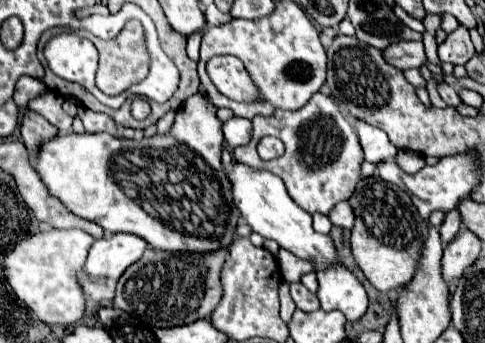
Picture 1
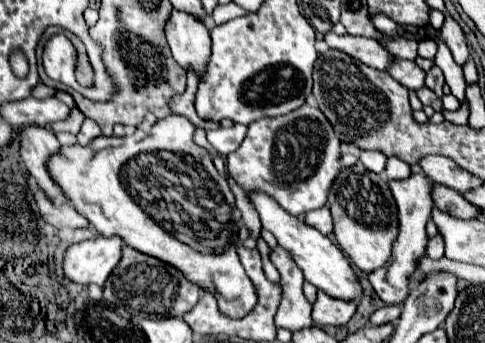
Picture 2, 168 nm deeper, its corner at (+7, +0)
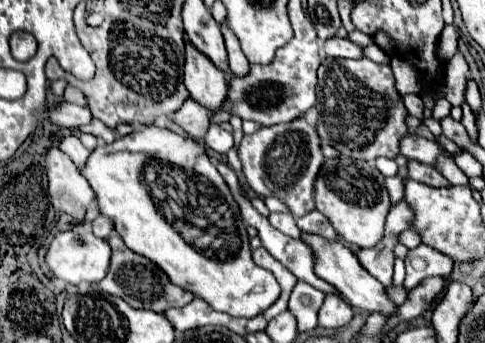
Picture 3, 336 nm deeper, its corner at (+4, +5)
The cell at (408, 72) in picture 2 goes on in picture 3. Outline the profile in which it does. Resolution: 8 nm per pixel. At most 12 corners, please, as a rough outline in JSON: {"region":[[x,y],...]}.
{"region":[[376,43],[366,47],[366,57],[390,65],[390,57]]}

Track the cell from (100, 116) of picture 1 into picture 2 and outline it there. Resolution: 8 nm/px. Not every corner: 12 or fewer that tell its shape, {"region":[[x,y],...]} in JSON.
{"region":[[85,120],[77,140],[89,146],[101,134],[93,120]]}

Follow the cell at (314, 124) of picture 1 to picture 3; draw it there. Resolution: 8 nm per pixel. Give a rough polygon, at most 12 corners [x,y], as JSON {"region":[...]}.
{"region":[[304,115],[238,145],[246,183],[294,217],[316,207],[326,157]]}

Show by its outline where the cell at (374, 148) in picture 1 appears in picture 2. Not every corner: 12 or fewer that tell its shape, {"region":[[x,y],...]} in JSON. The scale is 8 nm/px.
{"region":[[361,150],[361,162],[367,170],[381,174],[385,156],[381,152]]}

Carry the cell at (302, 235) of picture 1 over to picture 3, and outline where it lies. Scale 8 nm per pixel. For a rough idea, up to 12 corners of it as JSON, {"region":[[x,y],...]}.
{"region":[[302,233],[314,273],[352,307],[396,311],[384,285],[338,239]]}

